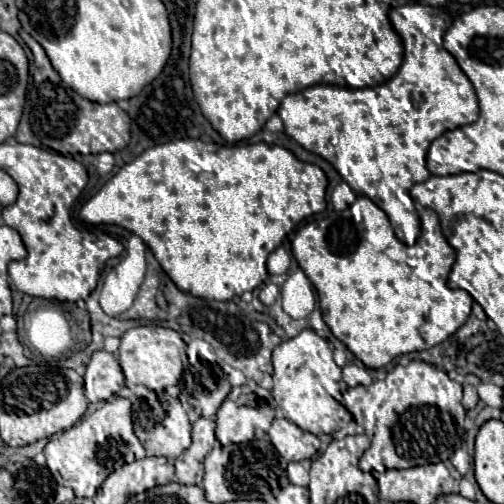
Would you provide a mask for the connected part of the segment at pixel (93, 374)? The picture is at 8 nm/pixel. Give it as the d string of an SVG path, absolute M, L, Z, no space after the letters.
M104 350L94 352L84 374L86 398L90 402L102 402L118 394L122 386L124 386L124 378L118 358Z

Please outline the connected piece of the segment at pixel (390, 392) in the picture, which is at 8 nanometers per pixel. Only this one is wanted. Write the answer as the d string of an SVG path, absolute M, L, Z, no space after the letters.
M410 362L408 366L396 366L386 374L384 380L376 380L370 386L349 388L343 394L343 405L352 414L356 423L364 428L371 445L359 460L359 468L364 472L383 472L388 468L412 468L422 464L446 462L452 458L456 444L464 436L466 410L462 406L462 386L448 378L448 374L426 362Z

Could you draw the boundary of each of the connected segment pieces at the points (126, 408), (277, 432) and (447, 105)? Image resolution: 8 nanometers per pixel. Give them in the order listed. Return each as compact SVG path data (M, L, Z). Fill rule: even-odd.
M114 398L98 408L94 414L82 418L70 430L64 430L48 440L44 446L46 464L52 474L60 474L64 484L68 484L78 498L92 498L100 484L108 478L114 470L116 458L124 458L124 446L138 444L140 440L134 436L132 430L132 410L128 398ZM122 448L122 454L120 454Z
M276 418L272 422L268 436L270 436L274 448L278 450L278 454L288 462L312 458L314 454L318 453L321 446L317 436L300 430L294 422L290 422L286 418Z
M404 4L404 6L394 6L390 10L390 22L392 22L394 30L400 34L402 44L406 48L404 62L394 78L390 78L384 86L360 88L360 90L324 86L324 84L310 86L300 92L288 94L280 102L278 114L284 122L286 134L290 138L294 138L306 150L326 158L340 172L344 182L348 182L356 194L368 196L376 206L380 206L388 214L398 240L412 246L416 242L416 238L420 236L420 216L410 198L410 188L416 182L424 182L430 178L430 172L426 168L428 144L434 138L438 138L444 130L454 130L464 124L476 122L478 98L476 98L472 82L460 70L454 56L442 48L444 32L454 22L454 16L450 12L428 6L428 4Z

